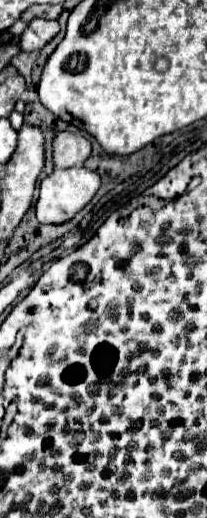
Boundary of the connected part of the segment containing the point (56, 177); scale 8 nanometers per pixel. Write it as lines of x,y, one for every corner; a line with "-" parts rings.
71,167
71,169
53,169
51,175
47,175
39,185
39,199
35,205
35,215
39,223
49,225
61,225
71,221
97,193
101,187
101,177
85,167

